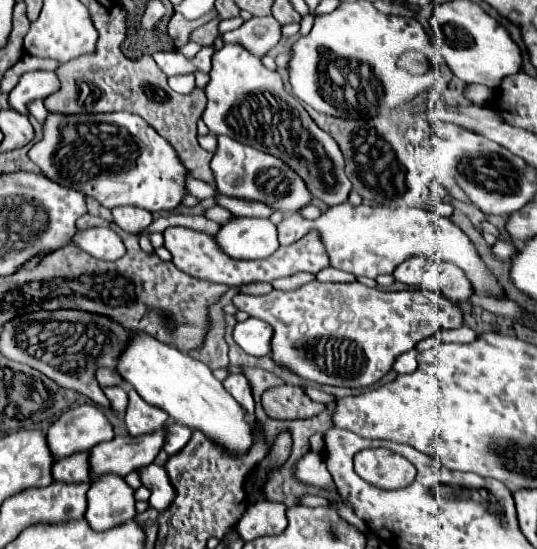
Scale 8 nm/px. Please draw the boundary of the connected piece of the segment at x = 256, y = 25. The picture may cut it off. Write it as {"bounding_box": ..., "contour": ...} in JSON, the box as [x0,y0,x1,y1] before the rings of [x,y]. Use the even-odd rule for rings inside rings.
{"bounding_box":[222,16,280,56],"contour":[[[266,16],[266,18],[252,18],[248,22],[244,22],[238,30],[226,32],[222,34],[222,40],[226,44],[234,42],[234,44],[242,44],[248,50],[252,50],[252,54],[260,54],[264,56],[270,46],[274,46],[280,40],[280,22],[274,16]]]}

